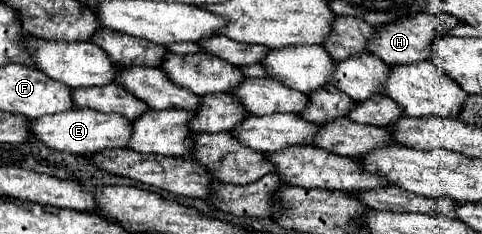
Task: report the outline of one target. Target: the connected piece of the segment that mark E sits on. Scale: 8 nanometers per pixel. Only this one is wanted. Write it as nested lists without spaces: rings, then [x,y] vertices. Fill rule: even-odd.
[[[68,110],[66,114],[50,114],[30,122],[30,134],[46,148],[70,154],[94,154],[104,148],[126,148],[130,140],[130,120],[122,114],[104,114],[96,110]]]

